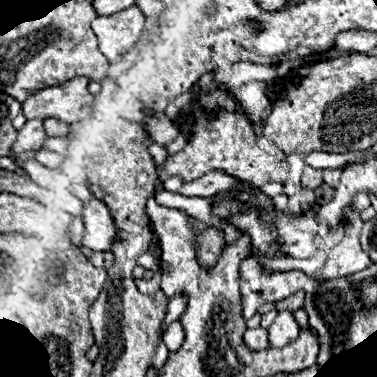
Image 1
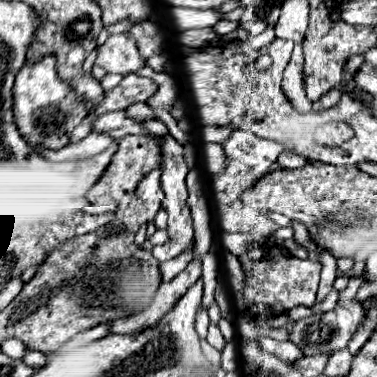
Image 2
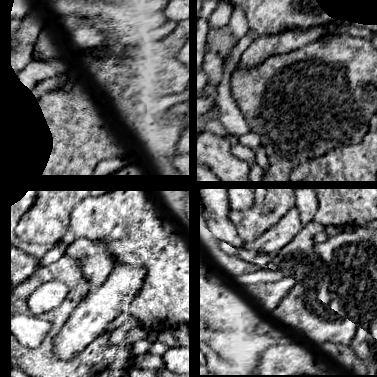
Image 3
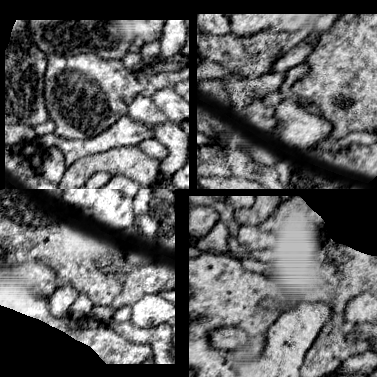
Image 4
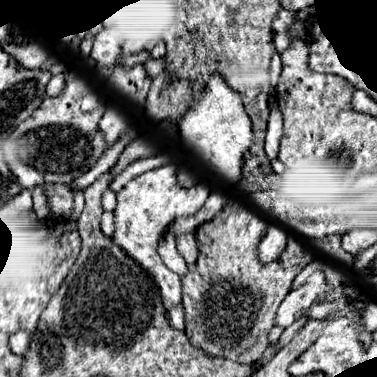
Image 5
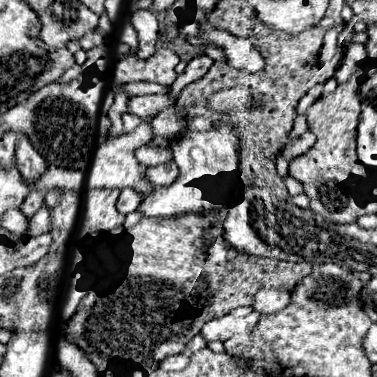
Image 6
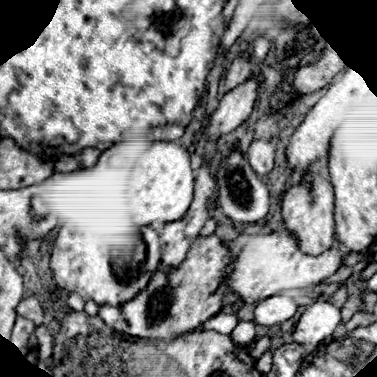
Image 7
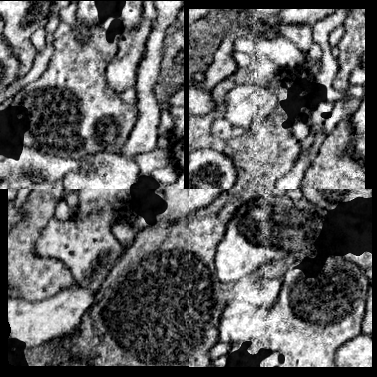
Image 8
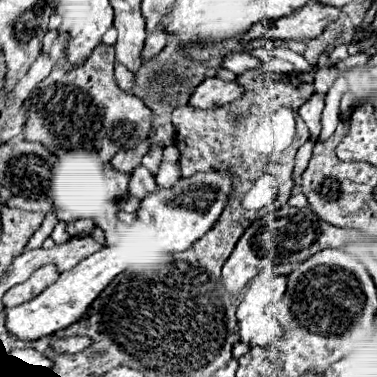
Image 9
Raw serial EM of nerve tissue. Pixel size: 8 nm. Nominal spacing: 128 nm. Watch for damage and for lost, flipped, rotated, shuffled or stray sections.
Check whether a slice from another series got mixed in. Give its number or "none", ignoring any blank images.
7

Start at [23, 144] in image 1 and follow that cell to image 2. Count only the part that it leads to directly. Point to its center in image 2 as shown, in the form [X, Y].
[118, 54]

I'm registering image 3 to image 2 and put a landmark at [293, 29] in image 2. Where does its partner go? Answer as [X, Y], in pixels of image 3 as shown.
[58, 342]

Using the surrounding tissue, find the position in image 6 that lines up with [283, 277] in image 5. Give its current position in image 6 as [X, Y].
[219, 298]

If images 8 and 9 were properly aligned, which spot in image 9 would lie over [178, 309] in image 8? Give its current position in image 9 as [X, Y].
[183, 319]

